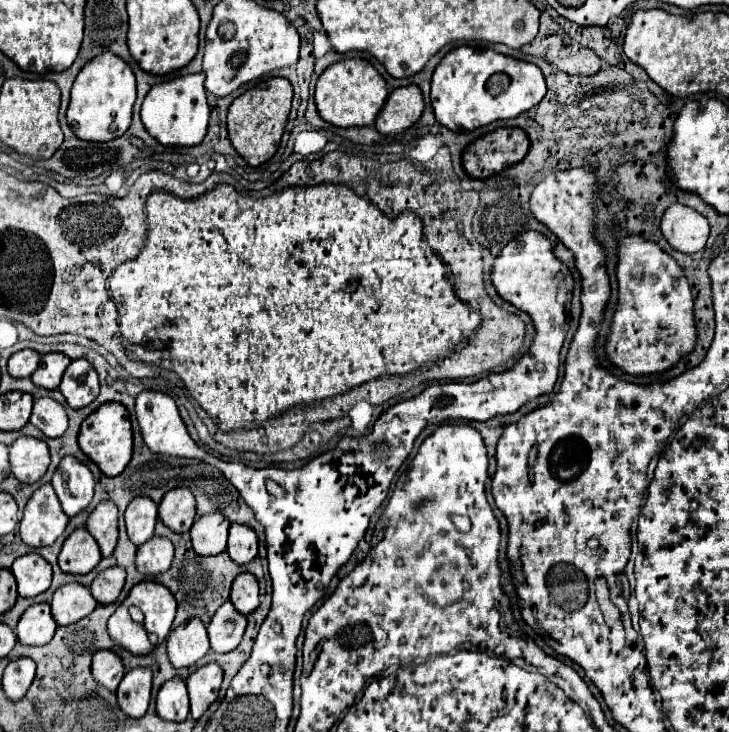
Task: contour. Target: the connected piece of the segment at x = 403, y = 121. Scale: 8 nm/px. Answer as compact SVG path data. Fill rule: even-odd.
M402 86L388 94L382 110L376 116L376 130L382 134L400 134L410 128L424 110L422 92L418 86Z

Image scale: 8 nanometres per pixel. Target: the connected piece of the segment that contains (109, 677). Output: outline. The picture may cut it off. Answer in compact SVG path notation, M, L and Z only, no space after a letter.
M112 650L96 652L94 660L92 660L92 674L96 676L98 684L102 684L114 692L124 676L122 658L118 654L114 654Z

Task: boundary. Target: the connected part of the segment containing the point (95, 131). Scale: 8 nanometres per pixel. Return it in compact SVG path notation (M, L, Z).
M104 52L84 64L74 80L68 124L78 138L88 142L108 142L122 136L132 120L132 106L136 102L136 76L132 68L114 52Z

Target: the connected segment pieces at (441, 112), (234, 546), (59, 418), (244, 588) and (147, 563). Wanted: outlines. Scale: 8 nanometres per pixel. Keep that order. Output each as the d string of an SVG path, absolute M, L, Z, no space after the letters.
M472 46L452 48L432 74L432 108L436 120L454 130L470 132L500 118L514 118L536 106L546 94L542 70L536 64L498 54L494 50L478 50Z
M232 524L226 552L236 564L248 564L258 554L258 536L246 524Z
M48 396L34 400L34 410L32 410L30 422L36 428L40 428L48 438L58 438L68 428L68 416L66 416L64 406Z
M238 574L236 582L232 584L232 594L230 594L232 604L248 616L256 606L258 606L258 580L254 574Z
M150 538L144 542L136 552L136 568L146 576L156 576L164 570L168 570L172 562L174 546L168 538Z

